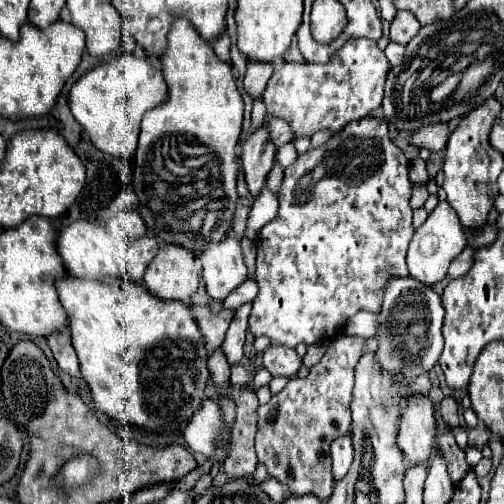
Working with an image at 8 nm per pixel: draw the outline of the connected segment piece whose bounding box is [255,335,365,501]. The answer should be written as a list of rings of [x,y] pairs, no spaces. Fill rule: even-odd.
[[[341,335],[329,343],[327,353],[321,357],[317,365],[313,365],[303,379],[289,379],[283,391],[271,395],[269,403],[259,405],[257,409],[257,437],[255,437],[255,451],[259,457],[259,463],[267,467],[269,477],[275,477],[281,485],[285,485],[291,493],[311,493],[317,495],[321,501],[329,497],[333,491],[333,475],[331,475],[331,453],[329,447],[333,439],[349,433],[351,429],[351,389],[353,389],[353,369],[361,357],[363,351],[361,337],[347,337]]]

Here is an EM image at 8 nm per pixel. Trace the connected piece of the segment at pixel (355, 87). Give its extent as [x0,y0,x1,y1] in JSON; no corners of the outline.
[263,39,391,141]

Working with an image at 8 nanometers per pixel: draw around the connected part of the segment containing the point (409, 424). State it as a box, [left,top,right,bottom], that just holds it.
[397,395,437,467]

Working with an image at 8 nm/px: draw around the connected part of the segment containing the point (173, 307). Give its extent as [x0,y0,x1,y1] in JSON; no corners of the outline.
[55,275,209,431]

